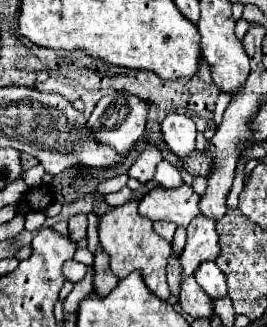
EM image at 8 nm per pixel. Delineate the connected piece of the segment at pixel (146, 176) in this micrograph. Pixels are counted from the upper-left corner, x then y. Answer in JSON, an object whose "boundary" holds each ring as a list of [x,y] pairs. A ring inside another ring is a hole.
{"boundary":[[[147,146],[135,160],[135,164],[129,168],[129,176],[131,178],[137,178],[139,182],[147,182],[147,180],[153,180],[153,174],[155,174],[155,166],[163,160],[161,152],[155,150],[153,146]]]}

